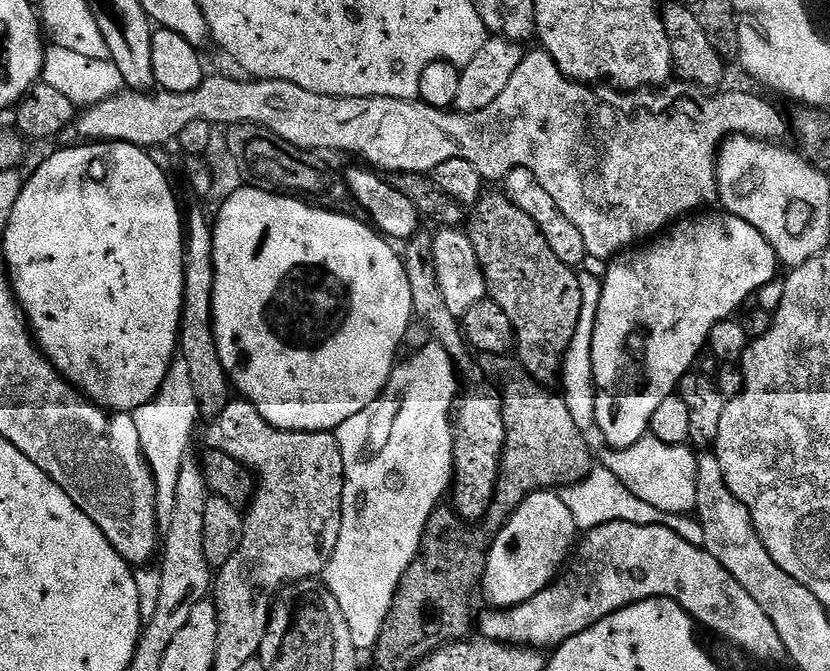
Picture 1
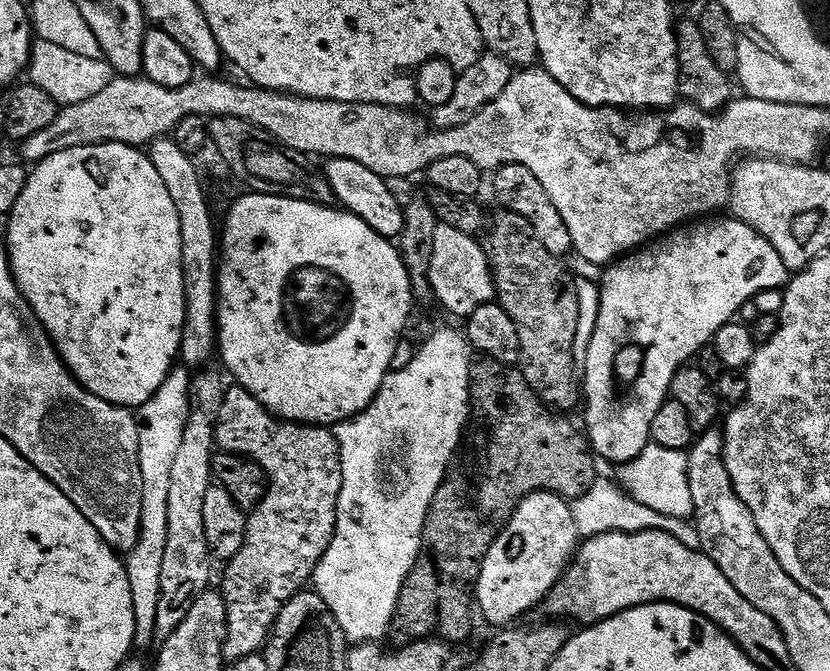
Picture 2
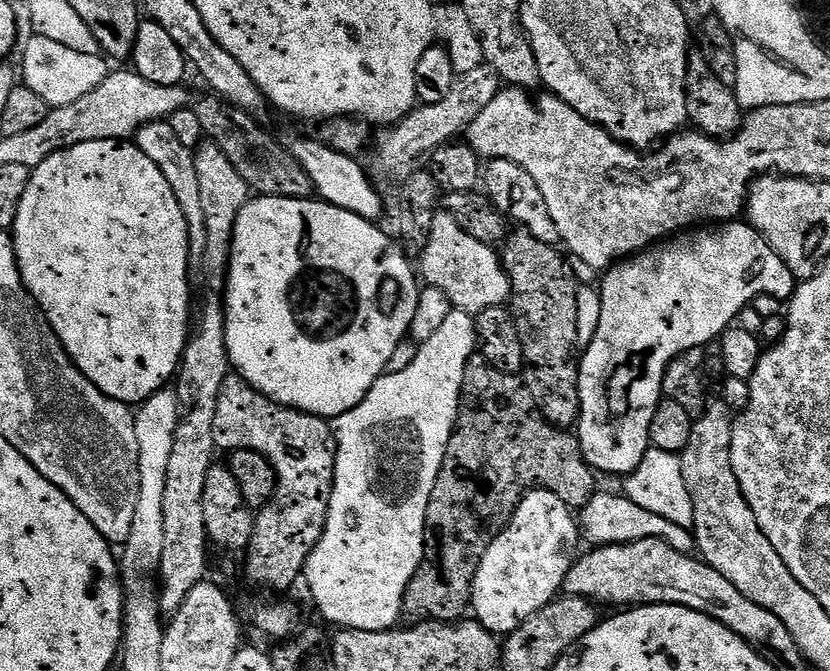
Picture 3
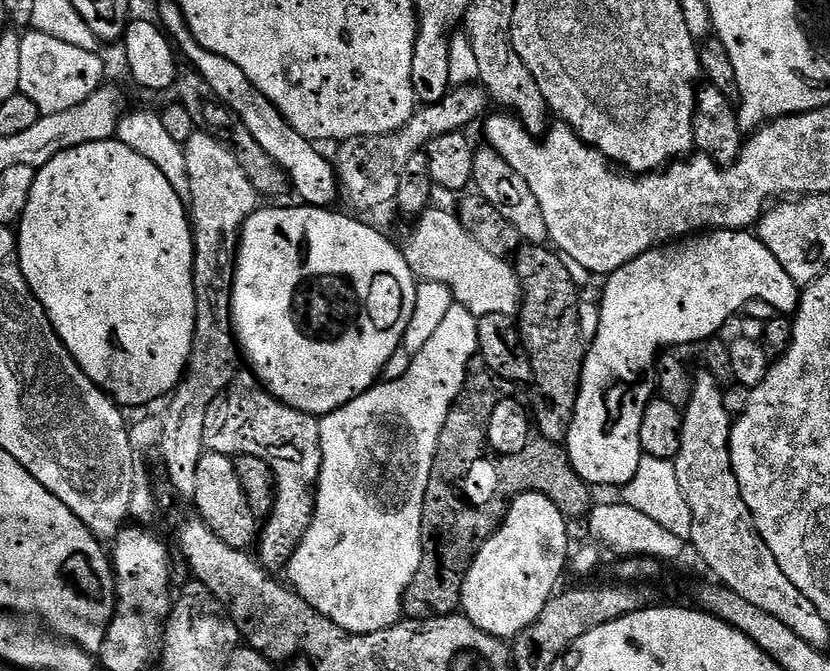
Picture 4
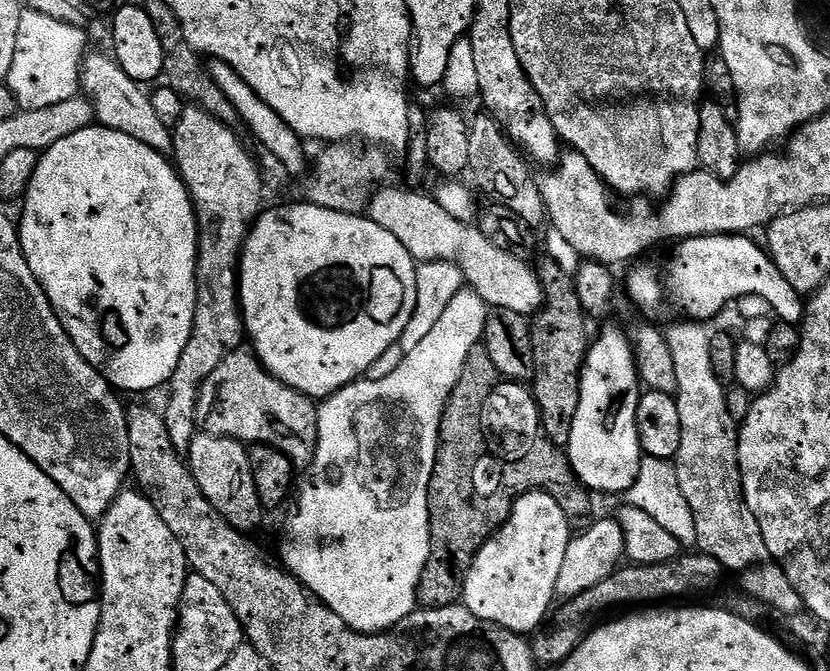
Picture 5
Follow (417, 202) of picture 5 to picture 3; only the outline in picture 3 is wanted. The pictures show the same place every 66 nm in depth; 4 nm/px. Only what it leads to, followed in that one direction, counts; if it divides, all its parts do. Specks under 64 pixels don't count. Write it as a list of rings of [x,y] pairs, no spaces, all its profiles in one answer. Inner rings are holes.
[[[443,210],[436,213],[434,230],[430,230],[430,242],[418,260],[418,272],[425,285],[443,292],[460,288],[455,299],[464,303],[461,304],[463,311],[469,314],[507,305],[512,295],[512,283],[508,281],[508,273],[502,267],[497,249],[478,242],[478,238],[470,238],[470,234],[454,222],[452,215]]]

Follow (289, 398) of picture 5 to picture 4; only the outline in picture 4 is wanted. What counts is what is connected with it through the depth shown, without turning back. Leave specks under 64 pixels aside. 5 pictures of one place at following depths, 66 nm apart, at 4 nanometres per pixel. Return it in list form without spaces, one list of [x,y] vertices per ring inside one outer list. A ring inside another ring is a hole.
[[[248,370],[237,371],[236,377],[217,394],[208,411],[206,430],[204,431],[204,447],[209,452],[228,452],[232,448],[248,448],[244,450],[260,450],[268,448],[267,459],[274,465],[274,476],[278,483],[274,488],[272,511],[267,513],[258,537],[258,556],[265,565],[287,565],[296,553],[296,548],[304,541],[304,536],[312,526],[316,514],[316,486],[320,483],[320,472],[323,470],[324,451],[321,448],[320,420],[311,412],[294,408],[277,400],[255,375]]]

